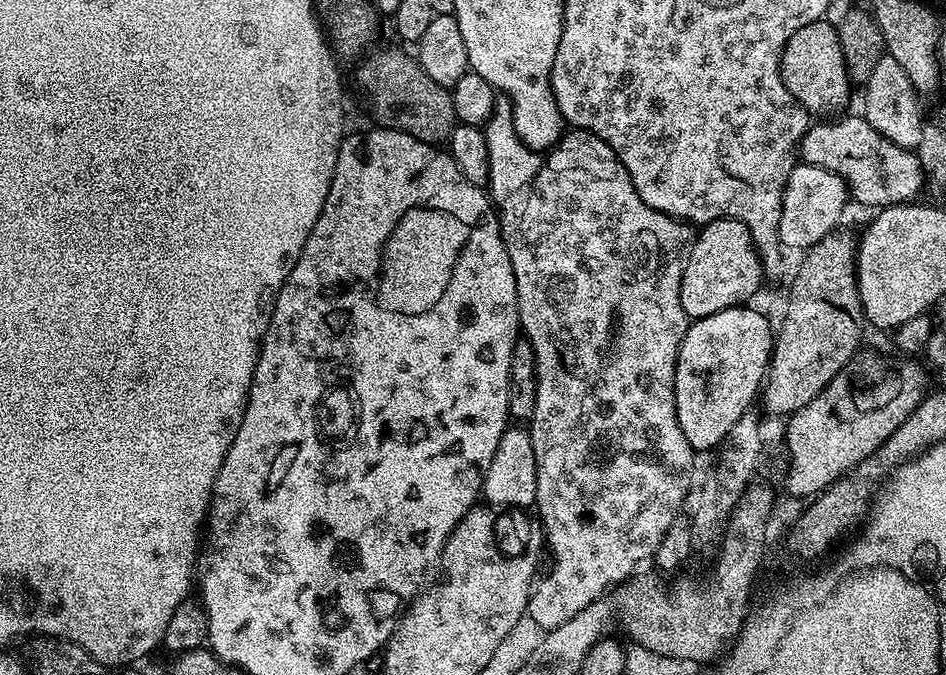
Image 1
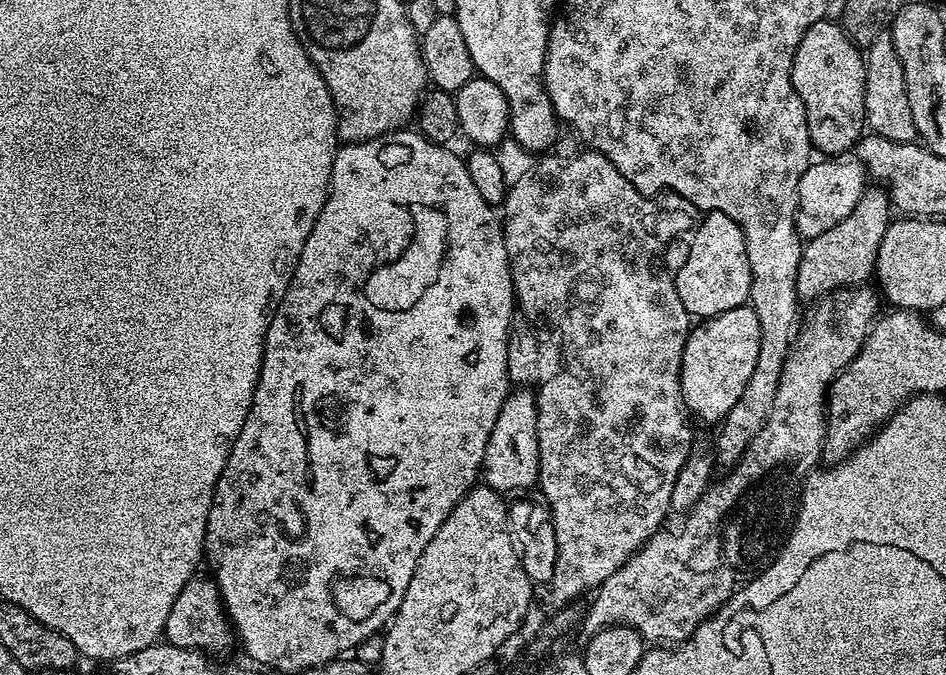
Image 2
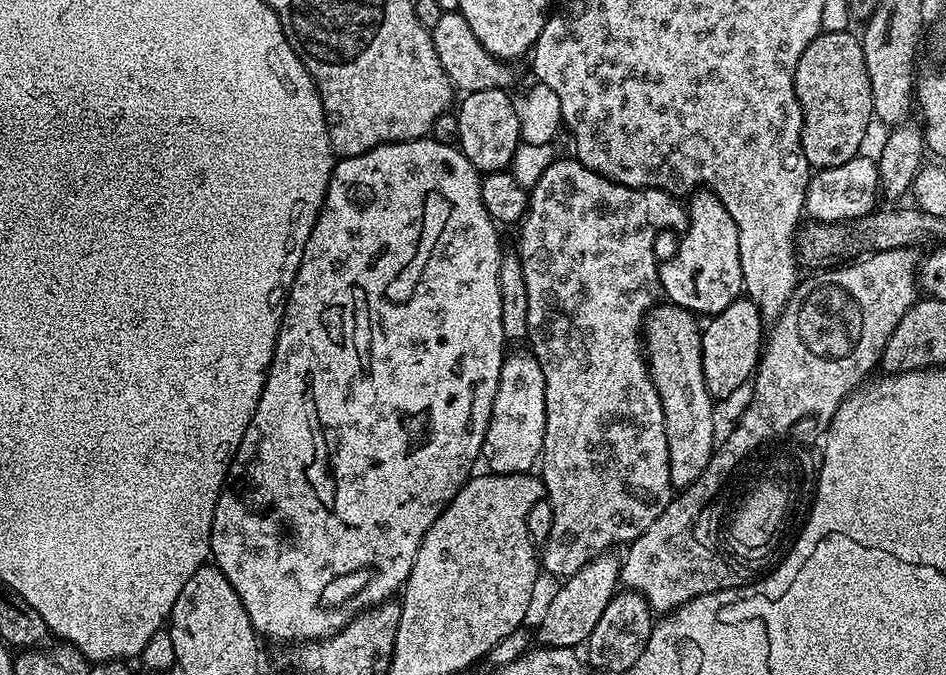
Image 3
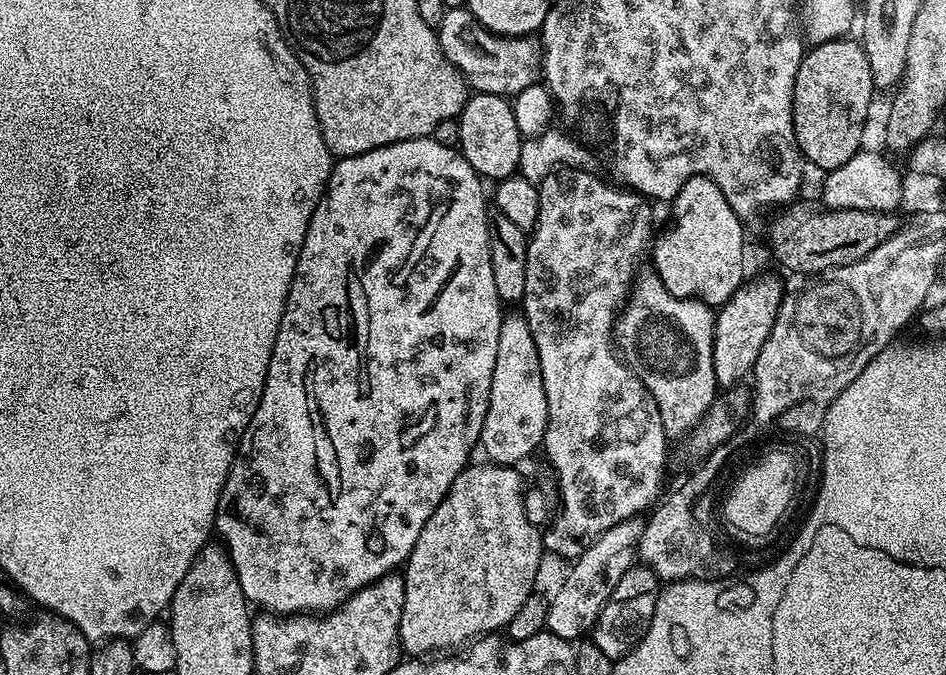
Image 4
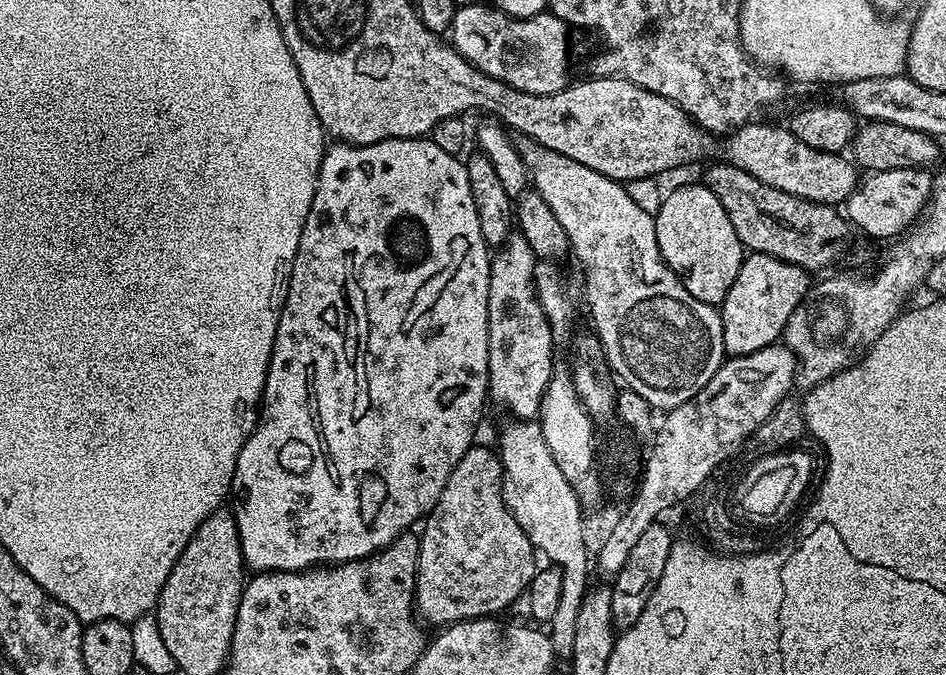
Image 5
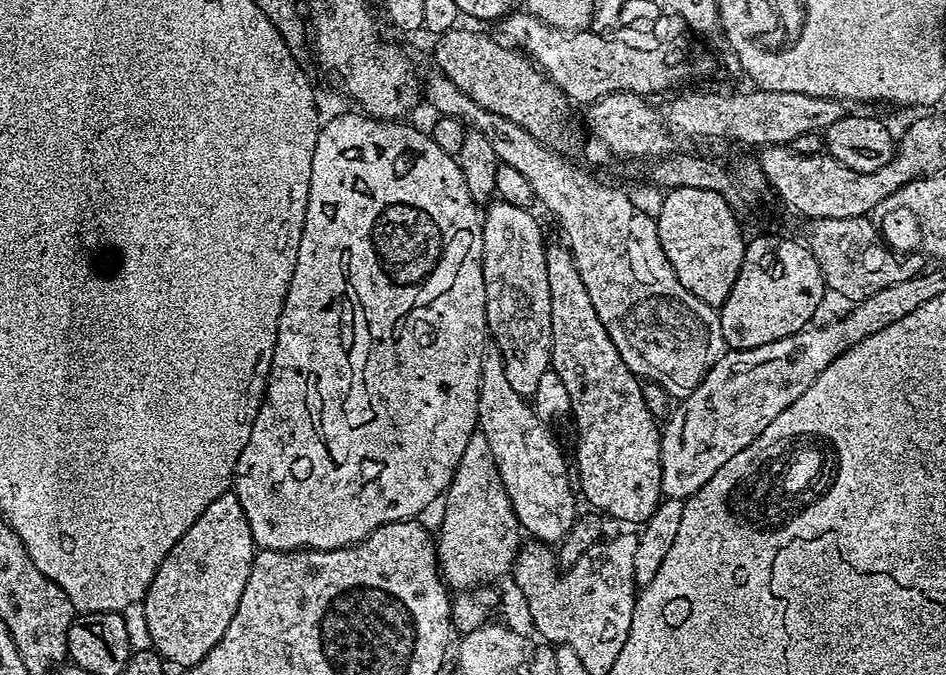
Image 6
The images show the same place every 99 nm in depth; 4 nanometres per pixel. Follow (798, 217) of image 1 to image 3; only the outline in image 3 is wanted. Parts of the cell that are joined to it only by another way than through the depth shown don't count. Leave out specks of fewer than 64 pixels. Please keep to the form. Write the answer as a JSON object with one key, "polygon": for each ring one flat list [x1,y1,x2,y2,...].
{"polygon":[[858,155,850,158,850,162,842,162,842,166,819,169,809,179,808,191,804,193,804,211,813,221,822,224,855,222,877,207,880,195,877,161]]}

